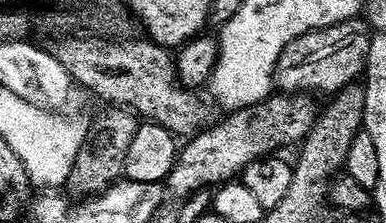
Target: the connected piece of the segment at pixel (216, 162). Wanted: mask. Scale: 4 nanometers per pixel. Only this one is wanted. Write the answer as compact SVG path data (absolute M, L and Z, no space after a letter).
M274 94L260 104L233 111L223 124L215 123L197 133L187 143L191 144L179 151L164 181L165 187L171 193L174 191L178 196L186 196L201 184L218 186L233 181L252 162L273 157L277 148L286 148L289 144L301 145L320 111L319 105L314 105L310 100L313 99L306 94Z

